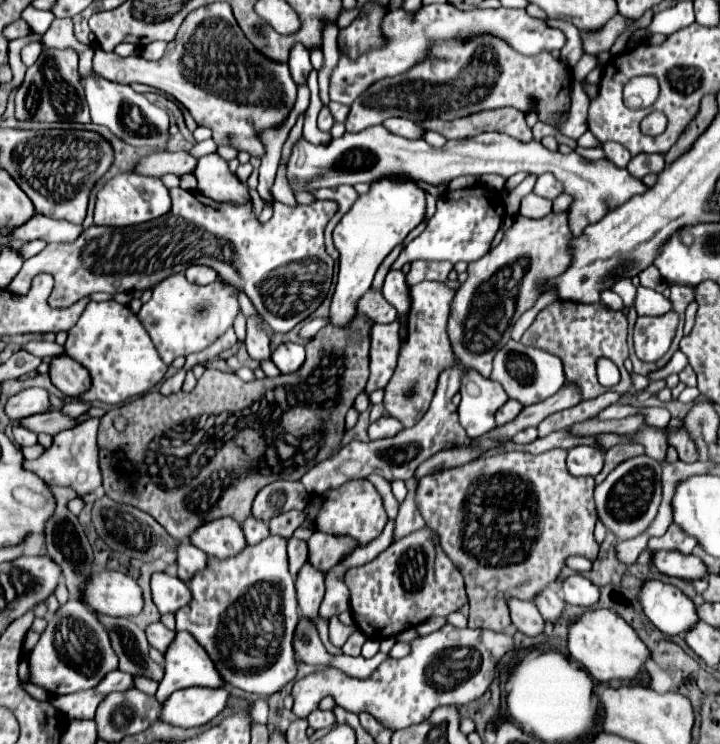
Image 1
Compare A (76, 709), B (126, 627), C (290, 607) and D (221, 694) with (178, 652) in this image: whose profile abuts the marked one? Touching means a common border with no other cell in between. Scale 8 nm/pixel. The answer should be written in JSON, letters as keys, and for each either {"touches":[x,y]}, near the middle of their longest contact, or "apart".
{"A":"apart","B":{"touches":[163,674]},"C":{"touches":[205,653]},"D":{"touches":[190,687]}}

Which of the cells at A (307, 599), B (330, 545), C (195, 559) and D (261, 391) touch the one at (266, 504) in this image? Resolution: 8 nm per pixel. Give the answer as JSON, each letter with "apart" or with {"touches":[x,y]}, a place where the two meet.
{"A":"apart","B":"apart","C":"apart","D":{"touches":[269,484]}}

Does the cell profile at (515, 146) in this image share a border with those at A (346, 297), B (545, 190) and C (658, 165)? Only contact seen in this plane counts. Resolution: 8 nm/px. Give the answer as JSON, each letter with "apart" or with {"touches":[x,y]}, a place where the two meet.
{"A":{"touches":[395,176]},"B":{"touches":[555,177]},"C":{"touches":[631,174]}}

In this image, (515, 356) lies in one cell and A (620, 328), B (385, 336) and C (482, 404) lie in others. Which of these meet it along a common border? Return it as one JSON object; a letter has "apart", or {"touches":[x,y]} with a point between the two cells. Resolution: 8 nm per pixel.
{"A":{"touches":[551,353]},"B":"apart","C":{"touches":[501,385]}}

